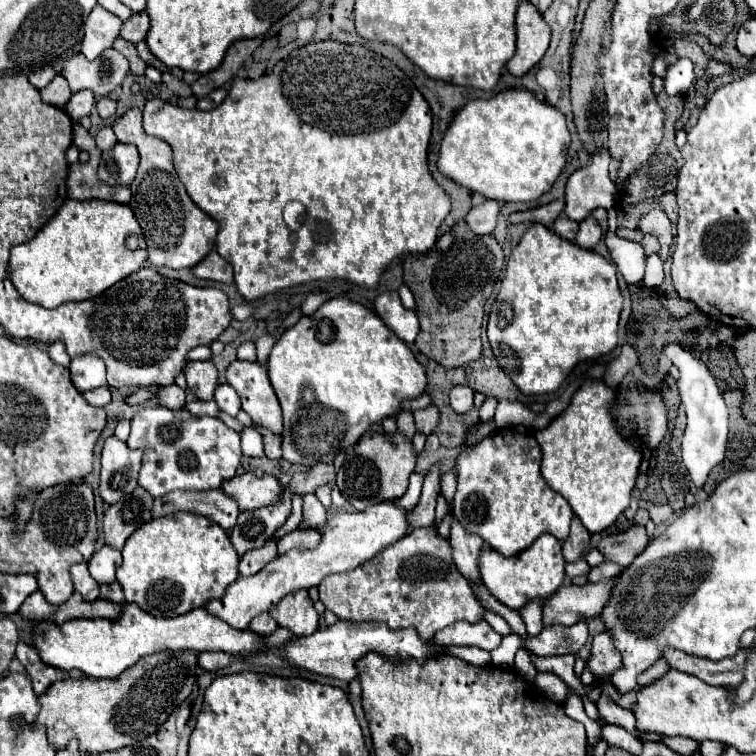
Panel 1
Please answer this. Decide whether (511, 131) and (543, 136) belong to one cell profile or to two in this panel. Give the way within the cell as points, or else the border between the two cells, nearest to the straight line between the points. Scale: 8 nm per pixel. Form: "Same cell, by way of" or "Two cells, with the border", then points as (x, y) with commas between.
Same cell, by way of (527, 137)

